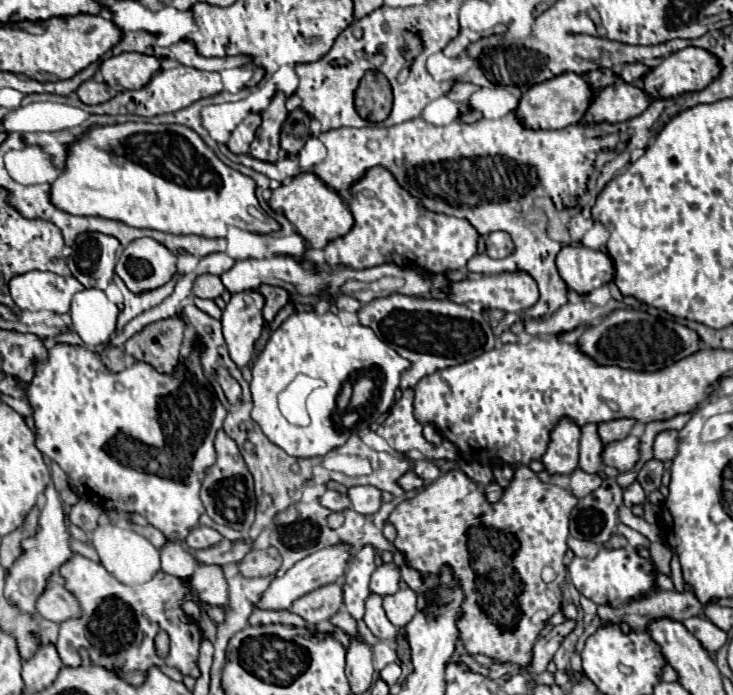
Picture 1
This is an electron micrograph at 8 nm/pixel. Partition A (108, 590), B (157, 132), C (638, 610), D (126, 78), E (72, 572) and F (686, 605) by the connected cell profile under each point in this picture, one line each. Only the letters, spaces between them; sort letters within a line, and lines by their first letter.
A E
B
C F
D

